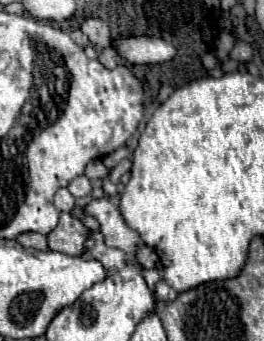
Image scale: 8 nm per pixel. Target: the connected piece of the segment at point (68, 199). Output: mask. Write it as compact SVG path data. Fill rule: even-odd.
M58 189L56 195L54 195L54 205L60 209L60 211L72 211L74 207L74 197L68 189Z

